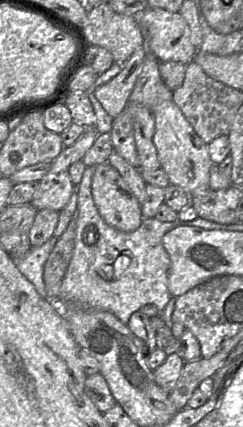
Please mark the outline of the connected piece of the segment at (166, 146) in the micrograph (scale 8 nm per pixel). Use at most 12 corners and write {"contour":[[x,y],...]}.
{"contour":[[173,100],[152,110],[154,144],[170,184],[209,188],[208,144]]}

